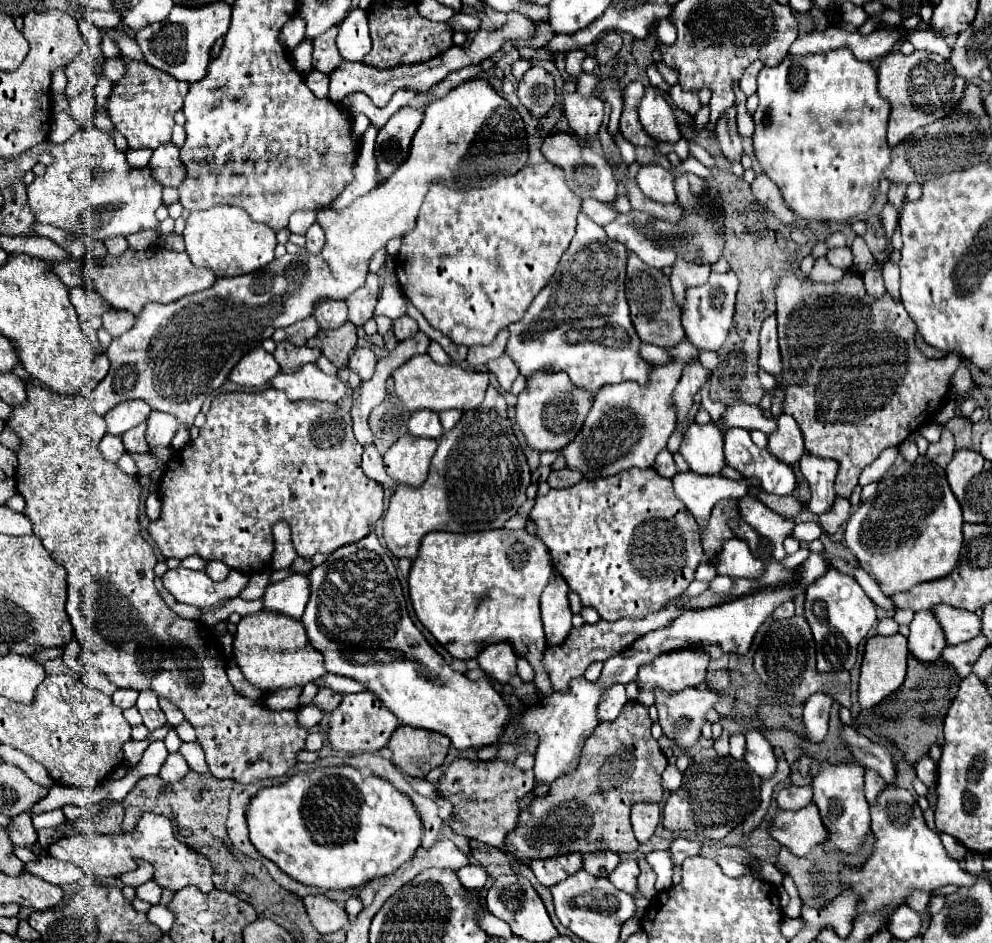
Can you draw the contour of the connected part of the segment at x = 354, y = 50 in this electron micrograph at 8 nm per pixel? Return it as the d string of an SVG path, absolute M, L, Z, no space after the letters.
M353 9L339 25L337 49L343 59L361 61L371 51L371 37L367 29L367 11Z

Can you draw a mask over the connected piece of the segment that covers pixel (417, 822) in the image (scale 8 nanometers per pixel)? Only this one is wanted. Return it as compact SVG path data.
M349 765L299 773L281 785L261 789L247 809L247 825L251 843L283 873L289 873L289 877L303 885L333 891L363 887L373 879L393 875L415 855L423 833L421 817L409 797L397 791L389 781Z

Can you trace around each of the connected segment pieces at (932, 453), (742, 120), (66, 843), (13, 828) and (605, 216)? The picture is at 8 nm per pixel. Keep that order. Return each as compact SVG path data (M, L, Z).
M945 429L941 433L941 441L931 443L929 449L927 449L927 457L931 461L935 461L937 465L941 465L941 467L947 467L947 463L953 457L953 453L955 453L955 441L953 441L951 431L945 431Z
M735 87L735 103L737 103L737 125L739 125L739 133L743 137L751 137L753 133L753 117L747 113L745 109L745 97L741 95L739 87Z
M143 813L137 825L131 831L125 833L113 833L113 835L75 835L75 837L63 837L47 847L49 855L57 861L71 861L77 867L81 867L85 873L93 873L97 877L119 877L127 871L133 871L137 867L135 859L143 859L153 865L153 881L159 887L167 887L171 891L177 891L185 885L195 885L203 893L209 893L213 885L213 865L207 855L197 853L193 847L177 839L177 831L165 815L157 813Z
M29 811L11 819L11 823L7 825L7 831L9 831L9 839L15 845L29 847L29 843L33 843L37 839L37 831L31 825L31 813Z
M584 199L581 205L581 212L585 213L595 223L605 226L617 216L616 212L608 207L605 203L599 202L596 199Z

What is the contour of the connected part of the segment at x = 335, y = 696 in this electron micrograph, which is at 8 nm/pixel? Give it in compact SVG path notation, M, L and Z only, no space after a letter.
M321 687L319 693L311 699L309 705L315 705L315 707L319 707L321 711L329 713L329 711L333 711L333 709L339 705L339 701L341 701L341 695L339 695L339 693L335 693L335 691L327 689L327 687Z

